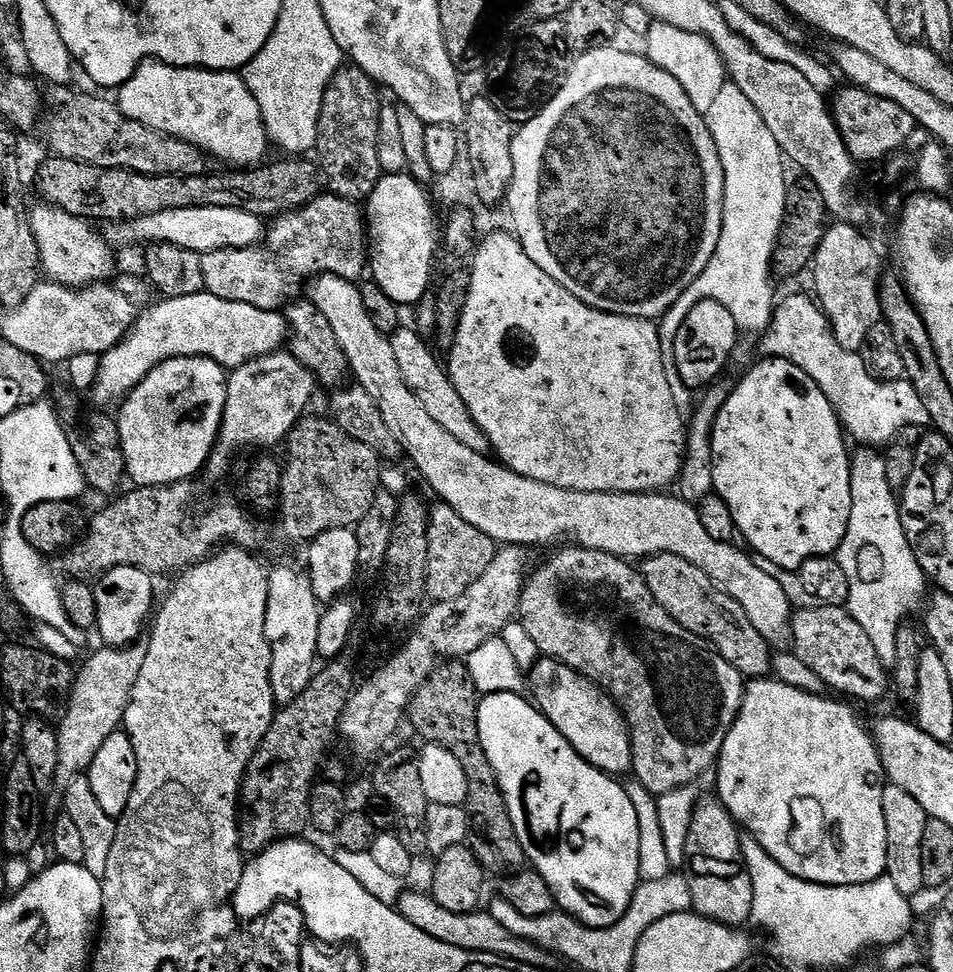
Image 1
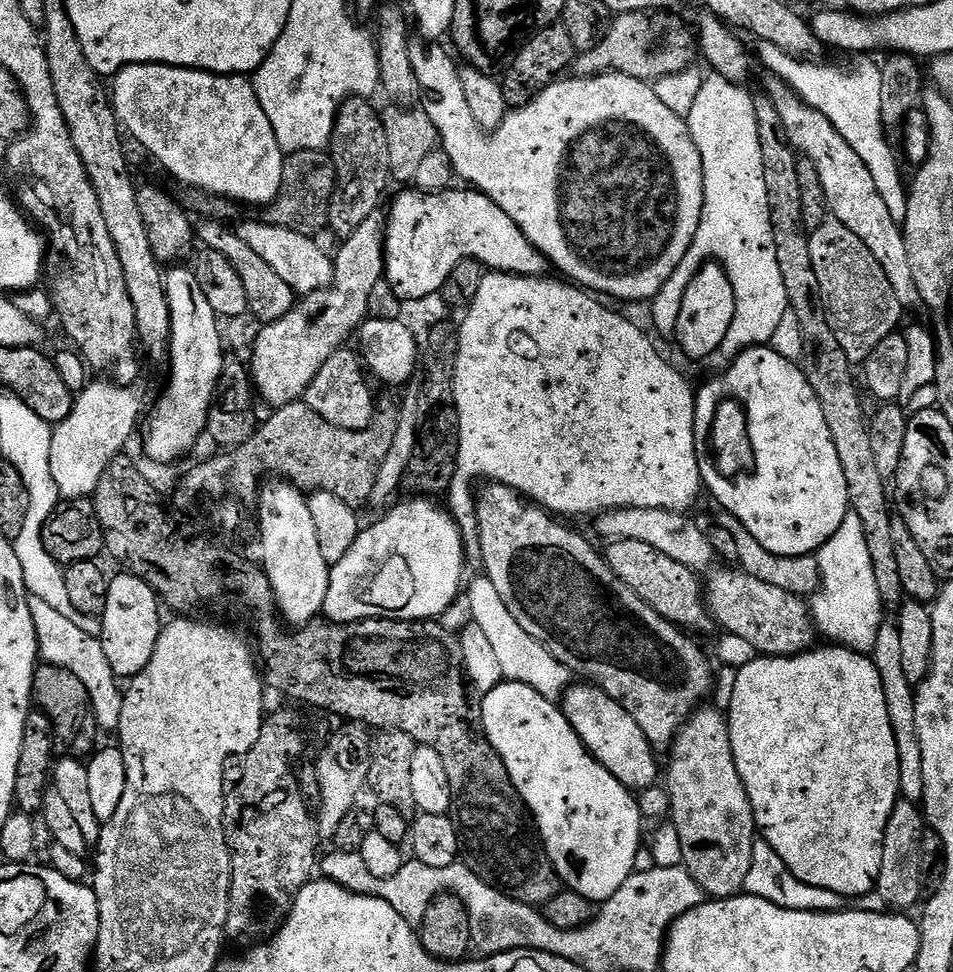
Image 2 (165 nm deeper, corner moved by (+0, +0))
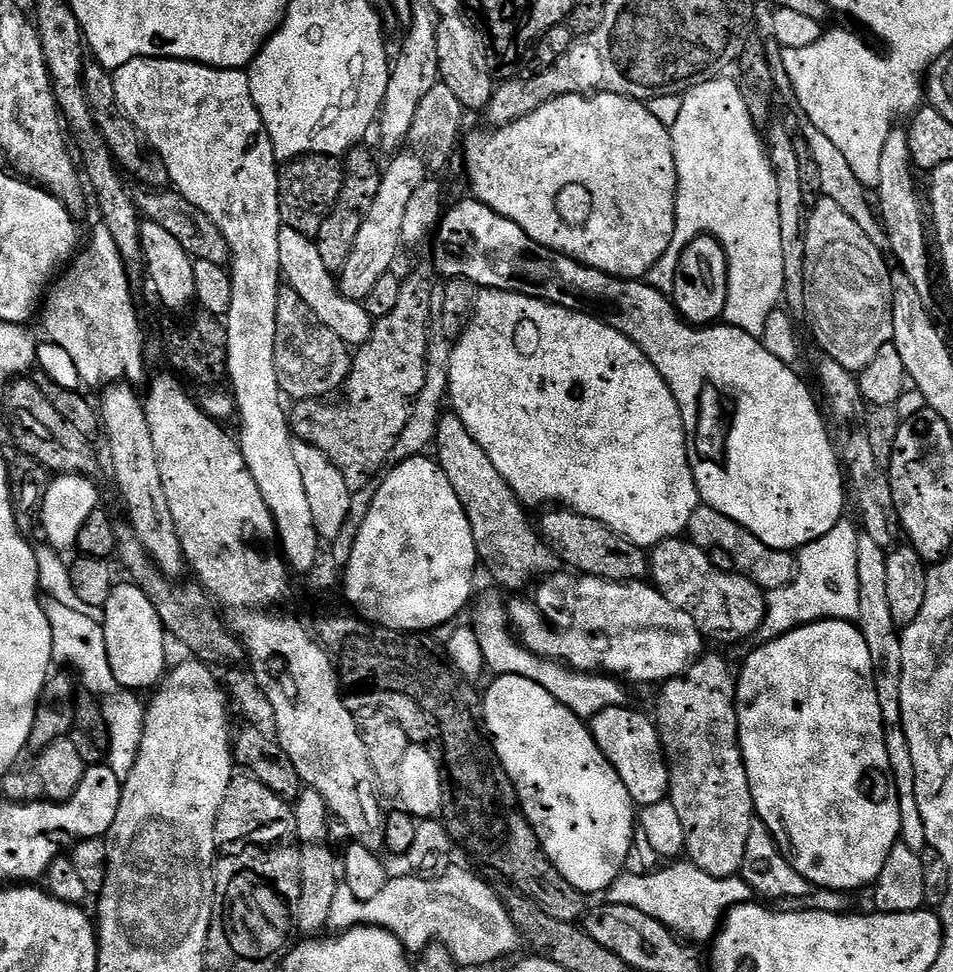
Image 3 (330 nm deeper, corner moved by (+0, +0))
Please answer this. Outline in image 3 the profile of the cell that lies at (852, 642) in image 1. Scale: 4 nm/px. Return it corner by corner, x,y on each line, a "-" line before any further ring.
684,538
664,540
650,552
651,583
678,610
686,610
700,628
701,636
720,644
736,644
760,631
768,601
760,588
739,572
723,572
712,565
712,557
703,548

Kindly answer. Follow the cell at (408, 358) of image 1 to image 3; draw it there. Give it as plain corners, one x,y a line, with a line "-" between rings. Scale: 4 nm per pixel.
287,226
281,227
278,254
282,257
280,271
287,287
293,288
298,298
302,298
302,302
306,302
306,306
310,306
310,310
314,310
321,322
330,326
330,330
334,330
334,334
338,334
344,344
362,346
371,338
374,317
363,303
347,300
343,296
337,277
328,271
326,262
322,262
322,254
318,254
318,246
313,237
298,234
298,230

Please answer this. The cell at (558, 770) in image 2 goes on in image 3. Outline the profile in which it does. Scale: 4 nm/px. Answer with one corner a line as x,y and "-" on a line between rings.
497,675
483,693
484,722
498,758
510,774
526,818
538,834
550,862
578,891
604,892
619,881
632,853
638,816
622,778
594,742
589,725
576,717
558,698
529,678

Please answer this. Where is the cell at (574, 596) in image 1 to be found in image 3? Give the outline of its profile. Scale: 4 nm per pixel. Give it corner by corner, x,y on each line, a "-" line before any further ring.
453,412
443,413
437,426
437,434
434,443
437,461
440,468
450,480
454,487
458,502
466,510
470,518
470,526
476,543
476,555
479,563
488,567
488,572
504,588
524,588
531,580
539,581
549,574
557,571
558,557
547,544
544,537
540,535
534,520
528,517
529,509
525,507
516,492
498,473
498,469
487,457
485,450
474,441
473,435
466,428
459,415

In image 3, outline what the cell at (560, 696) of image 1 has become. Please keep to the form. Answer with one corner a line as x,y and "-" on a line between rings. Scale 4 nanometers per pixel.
632,706
602,710
602,714
590,721
590,731
610,766
614,766
618,778
622,778
633,805
645,808
668,799
668,761
660,747
655,723
649,717
647,720

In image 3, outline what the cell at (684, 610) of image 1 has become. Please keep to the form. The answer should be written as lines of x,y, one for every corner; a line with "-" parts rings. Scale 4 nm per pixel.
571,510
552,511
556,512
548,512
538,520
538,531
557,557
572,567
569,569
586,576
621,582
640,582
649,575
650,556
645,549
594,518
580,516

